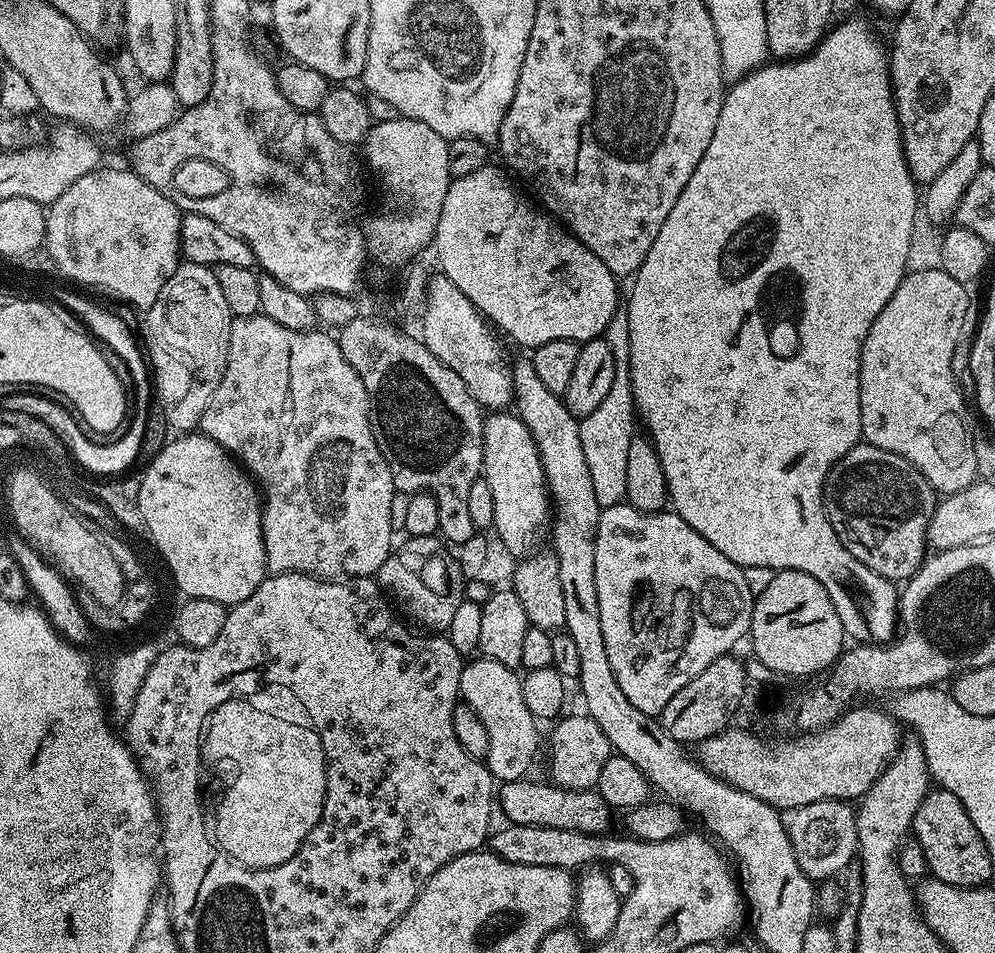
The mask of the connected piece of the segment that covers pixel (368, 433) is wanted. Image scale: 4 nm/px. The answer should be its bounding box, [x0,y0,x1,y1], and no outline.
[199,314,394,580]

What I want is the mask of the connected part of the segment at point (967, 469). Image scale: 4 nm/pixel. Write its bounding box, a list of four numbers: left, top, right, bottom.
[860,266,978,494]

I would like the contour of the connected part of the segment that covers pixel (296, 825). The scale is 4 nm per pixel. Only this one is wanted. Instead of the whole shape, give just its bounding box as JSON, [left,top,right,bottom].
[200,698,328,868]

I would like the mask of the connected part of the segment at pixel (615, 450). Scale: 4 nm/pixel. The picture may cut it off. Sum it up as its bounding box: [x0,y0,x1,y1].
[579,306,636,509]

